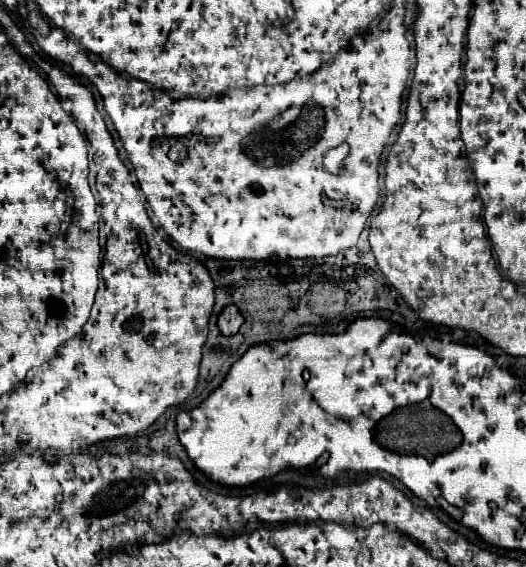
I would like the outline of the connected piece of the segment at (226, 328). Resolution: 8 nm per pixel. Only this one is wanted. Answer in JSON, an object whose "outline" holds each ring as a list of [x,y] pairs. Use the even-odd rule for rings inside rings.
{"outline":[[[229,305],[221,311],[217,325],[223,335],[235,335],[239,331],[239,327],[243,325],[243,315],[239,313],[239,309],[235,305]]]}

